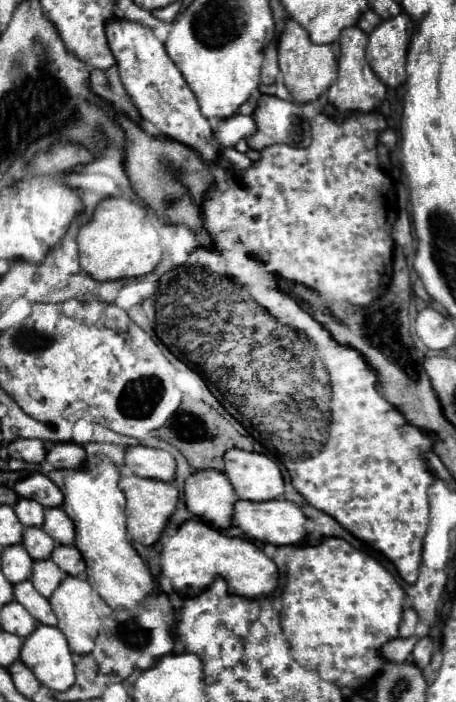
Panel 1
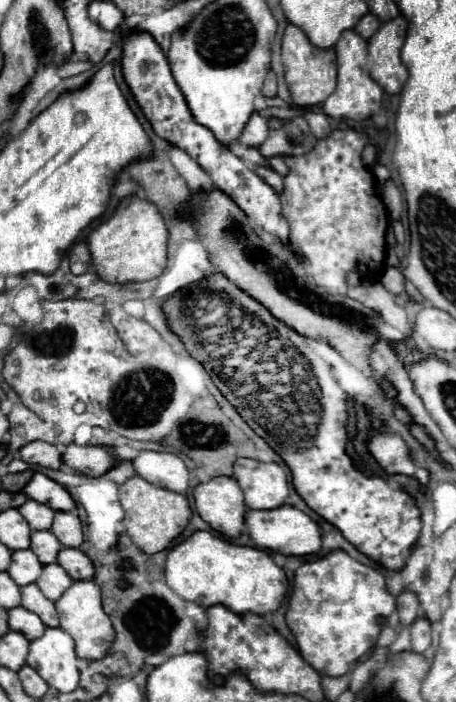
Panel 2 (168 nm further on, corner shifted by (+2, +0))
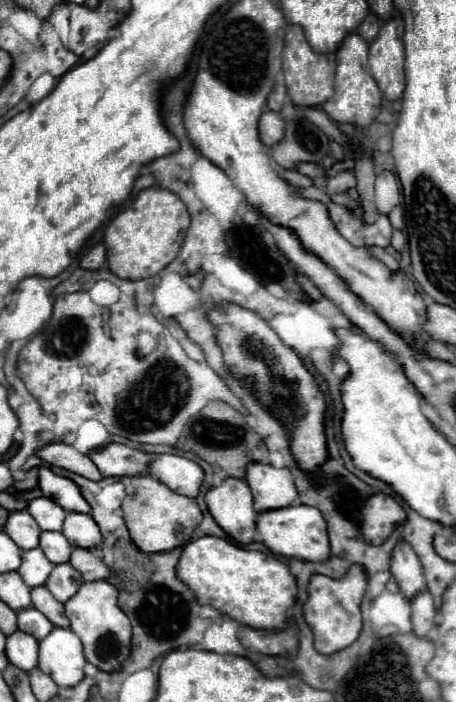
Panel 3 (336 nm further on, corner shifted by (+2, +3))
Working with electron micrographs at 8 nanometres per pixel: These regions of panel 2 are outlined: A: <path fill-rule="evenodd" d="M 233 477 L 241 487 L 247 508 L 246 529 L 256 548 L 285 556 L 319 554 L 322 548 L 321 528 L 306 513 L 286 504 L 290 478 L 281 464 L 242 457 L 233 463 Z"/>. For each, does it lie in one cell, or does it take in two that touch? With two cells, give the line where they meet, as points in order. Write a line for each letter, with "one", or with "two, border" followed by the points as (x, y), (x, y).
A: two, border (285, 504), (274, 508), (250, 508), (247, 510)

